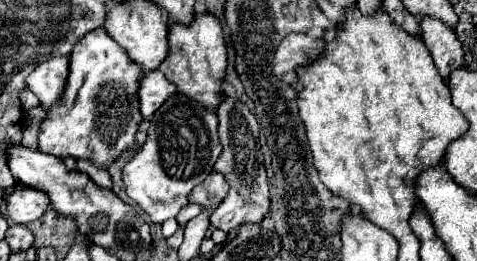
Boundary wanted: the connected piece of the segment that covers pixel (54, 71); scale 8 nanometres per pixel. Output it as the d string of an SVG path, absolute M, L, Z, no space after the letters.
M54 57L36 65L36 69L26 77L28 89L40 99L46 111L62 99L62 89L66 89L66 77L70 73L68 67L68 57Z

